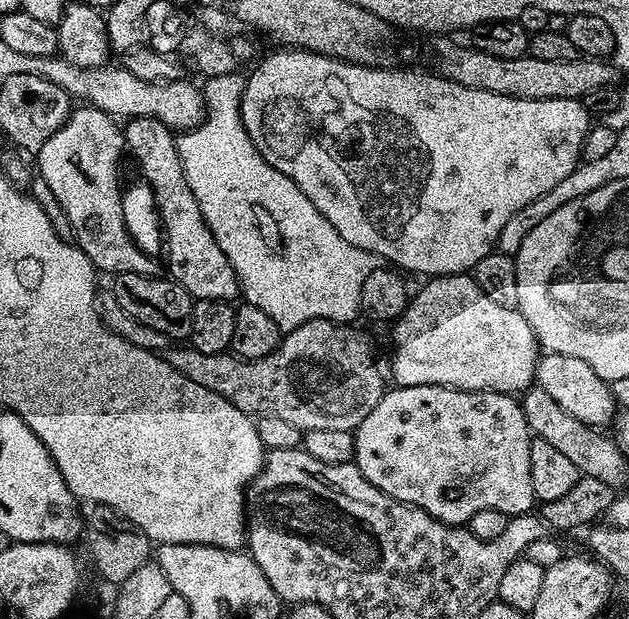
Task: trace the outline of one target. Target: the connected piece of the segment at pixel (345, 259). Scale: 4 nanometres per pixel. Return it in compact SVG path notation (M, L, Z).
M240 71L231 74L210 76L204 81L205 119L196 128L182 131L177 136L177 149L181 159L181 169L203 210L203 218L219 242L219 250L227 254L227 262L237 275L237 286L244 303L259 306L263 314L274 320L282 333L303 326L312 320L332 320L335 324L349 324L361 312L361 291L363 281L371 270L382 267L381 257L359 246L351 246L319 210L275 166L271 166L259 154L251 142L241 121L241 95L245 89L246 77Z

